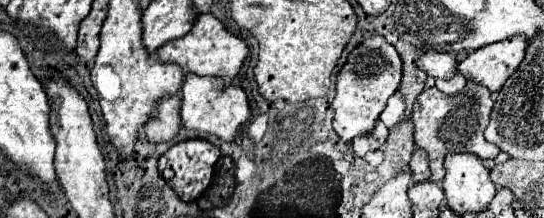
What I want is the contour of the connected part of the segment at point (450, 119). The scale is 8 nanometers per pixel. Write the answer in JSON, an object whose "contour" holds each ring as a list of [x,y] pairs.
{"contour":[[[466,80],[464,90],[454,96],[442,94],[438,92],[438,88],[428,88],[416,98],[414,110],[412,110],[414,142],[418,148],[426,150],[430,158],[430,170],[432,170],[430,180],[442,182],[444,178],[442,162],[448,152],[472,152],[472,154],[478,154],[482,160],[496,158],[500,154],[500,148],[496,144],[486,142],[484,138],[484,130],[490,122],[492,106],[494,106],[492,92],[474,80]]]}

